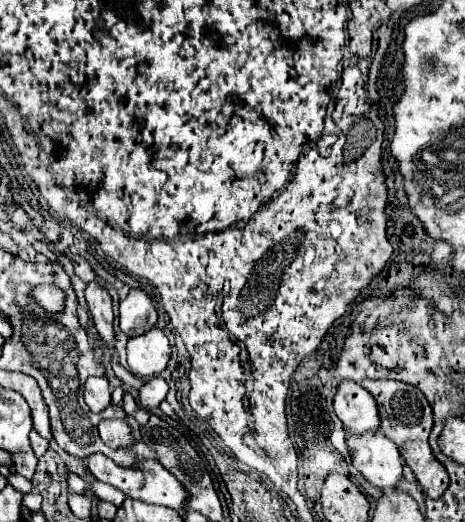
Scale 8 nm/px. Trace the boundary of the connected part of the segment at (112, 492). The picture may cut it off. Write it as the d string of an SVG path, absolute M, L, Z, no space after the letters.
M94 481L94 483L90 485L90 491L92 491L100 501L110 501L110 503L114 503L114 505L120 505L120 503L126 499L126 495L124 495L122 491L114 489L112 485L106 485L106 483L102 483L102 481Z

